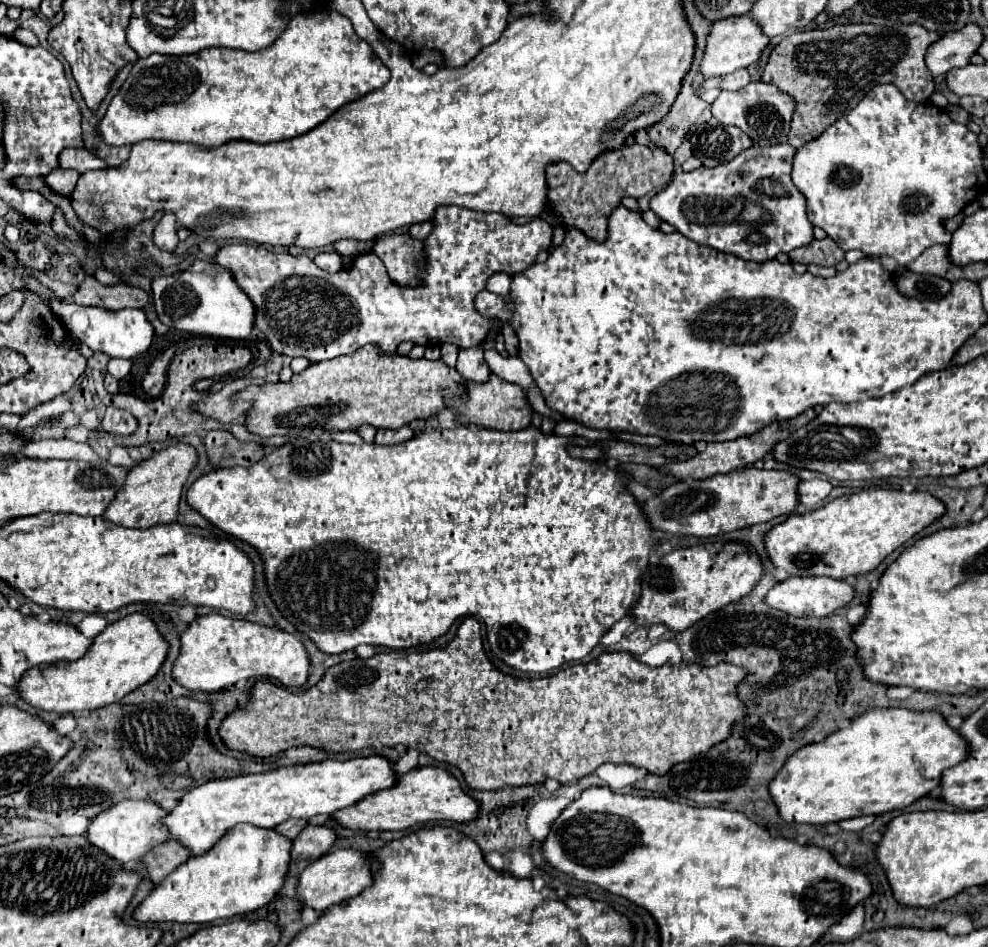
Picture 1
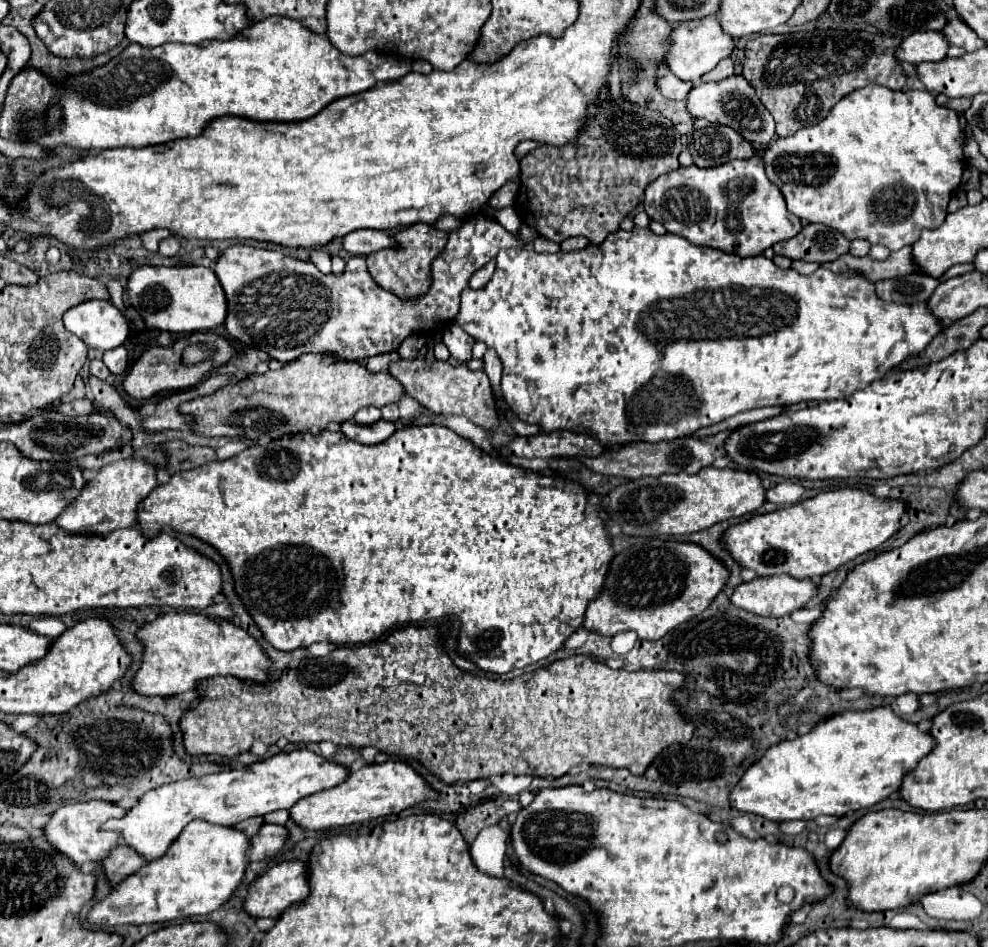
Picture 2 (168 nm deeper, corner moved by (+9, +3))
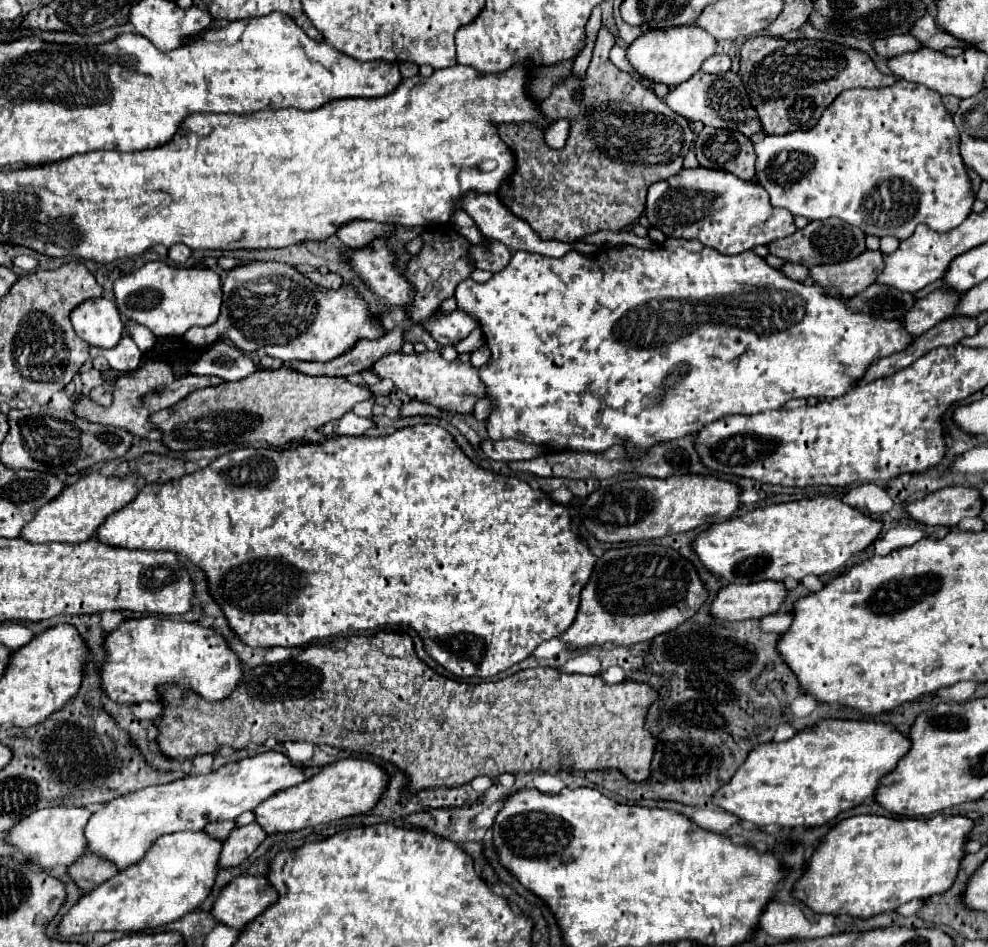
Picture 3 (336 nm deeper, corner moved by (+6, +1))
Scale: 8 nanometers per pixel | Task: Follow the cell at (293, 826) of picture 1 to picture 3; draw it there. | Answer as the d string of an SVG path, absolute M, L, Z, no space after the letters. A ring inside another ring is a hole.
M220 822L220 824L208 824L208 828L204 828L204 832L208 832L210 836L214 836L218 840L226 840L234 828L236 828L234 822Z

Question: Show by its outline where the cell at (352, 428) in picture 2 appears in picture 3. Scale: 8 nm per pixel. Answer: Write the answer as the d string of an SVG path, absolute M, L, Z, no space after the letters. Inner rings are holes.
M348 412L340 420L324 424L320 430L324 436L364 436L374 426L372 418L360 418L354 412Z

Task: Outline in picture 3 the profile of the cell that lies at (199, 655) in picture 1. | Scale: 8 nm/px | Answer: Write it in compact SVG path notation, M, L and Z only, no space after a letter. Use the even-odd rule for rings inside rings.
M142 616L126 620L120 628L108 634L106 638L106 652L108 658L102 672L102 690L108 694L110 700L120 704L140 704L144 700L156 702L158 700L158 686L174 682L174 684L188 684L206 700L224 700L232 690L236 690L242 682L242 660L240 656L228 646L224 636L214 628L204 628L196 622L178 622L160 616Z

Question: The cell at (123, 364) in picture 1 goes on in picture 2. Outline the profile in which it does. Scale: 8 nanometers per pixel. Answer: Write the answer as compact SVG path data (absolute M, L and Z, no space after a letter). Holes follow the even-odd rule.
M119 346L119 348L105 352L103 362L111 370L111 374L123 374L127 370L127 350L123 346Z

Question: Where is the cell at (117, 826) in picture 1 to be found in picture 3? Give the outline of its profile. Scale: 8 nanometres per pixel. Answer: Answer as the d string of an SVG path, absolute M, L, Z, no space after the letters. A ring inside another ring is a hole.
M54 806L54 808L44 808L36 810L32 816L22 818L10 832L8 832L8 842L20 848L28 858L44 868L52 870L54 866L72 866L84 852L88 850L88 840L84 836L84 826L88 824L88 818L92 816L90 810L86 808L68 808L68 806Z

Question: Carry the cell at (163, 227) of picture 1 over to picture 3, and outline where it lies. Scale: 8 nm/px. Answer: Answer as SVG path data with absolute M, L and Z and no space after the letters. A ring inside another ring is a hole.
M174 244L172 248L168 248L168 258L174 260L174 262L186 262L188 256L190 256L190 248L184 246L184 244Z

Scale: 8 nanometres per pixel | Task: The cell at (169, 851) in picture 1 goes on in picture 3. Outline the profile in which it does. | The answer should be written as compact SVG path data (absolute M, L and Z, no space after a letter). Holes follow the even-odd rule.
M88 852L84 858L80 858L76 864L72 864L72 868L68 868L72 880L84 890L90 892L94 890L98 884L114 878L120 870L116 868L114 862L108 862L106 858L100 858L92 852Z

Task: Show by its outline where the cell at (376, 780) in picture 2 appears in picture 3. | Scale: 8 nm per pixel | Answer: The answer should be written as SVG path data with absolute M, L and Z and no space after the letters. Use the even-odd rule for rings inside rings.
M358 758L338 760L322 768L304 784L296 788L288 788L288 792L280 792L280 796L260 804L260 808L254 810L256 822L262 828L266 828L268 834L276 834L276 832L302 830L308 826L316 826L346 816L368 814L372 808L378 806L382 794L388 788L388 782L390 782L388 772L376 762L358 760Z

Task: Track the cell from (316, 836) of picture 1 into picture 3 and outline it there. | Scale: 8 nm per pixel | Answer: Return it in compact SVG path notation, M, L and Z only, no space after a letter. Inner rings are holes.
M252 822L248 826L236 828L228 840L224 840L222 856L220 856L220 866L222 868L232 868L242 864L250 854L256 852L256 848L266 840L264 828L260 828L258 822Z

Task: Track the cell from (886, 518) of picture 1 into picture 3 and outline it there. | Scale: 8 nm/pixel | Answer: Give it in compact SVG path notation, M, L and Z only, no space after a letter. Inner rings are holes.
M818 496L818 498L808 498L808 500L756 508L742 516L714 524L712 528L702 532L694 540L692 548L700 556L702 564L710 572L720 576L722 584L750 584L750 582L760 582L766 578L778 580L778 582L786 578L802 580L808 574L822 576L844 566L854 554L866 550L878 538L878 534L882 532L882 526L884 524L880 520L874 520L868 514L862 514L858 508L848 506L840 498Z

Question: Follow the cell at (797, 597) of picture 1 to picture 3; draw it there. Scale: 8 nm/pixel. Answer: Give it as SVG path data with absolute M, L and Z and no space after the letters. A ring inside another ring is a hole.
M756 582L756 584L728 584L720 590L710 606L710 612L722 620L764 618L780 610L788 596L784 582Z

